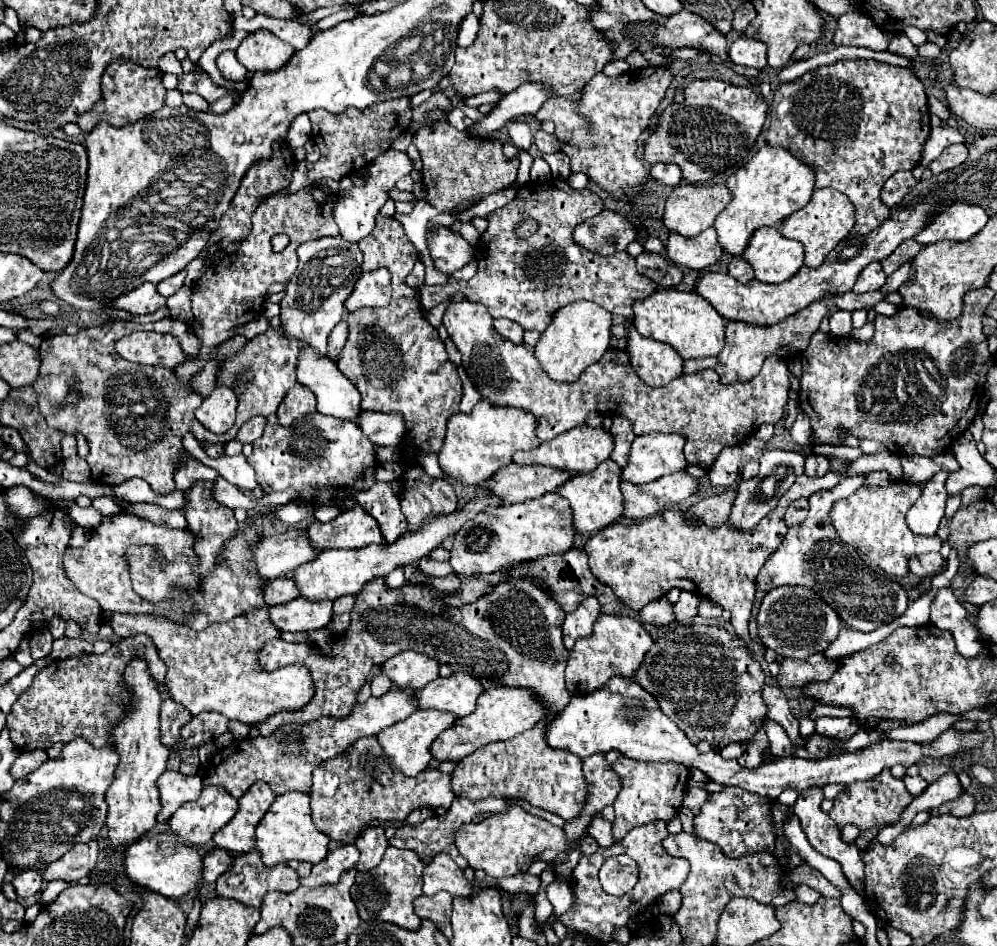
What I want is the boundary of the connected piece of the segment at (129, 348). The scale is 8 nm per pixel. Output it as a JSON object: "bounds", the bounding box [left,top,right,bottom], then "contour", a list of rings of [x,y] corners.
{"bounds":[116,331,186,367],"contour":[[[136,331],[116,343],[116,353],[128,361],[156,367],[180,365],[186,357],[172,335]]]}

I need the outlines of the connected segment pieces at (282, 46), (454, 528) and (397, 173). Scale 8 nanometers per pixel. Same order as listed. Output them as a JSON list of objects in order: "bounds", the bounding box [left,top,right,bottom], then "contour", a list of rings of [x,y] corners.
[{"bounds":[236,29,294,75],"contour":[[[258,29],[250,33],[240,47],[236,49],[238,61],[248,69],[250,75],[256,71],[278,71],[284,63],[294,55],[294,47],[278,39],[274,33],[266,29]]]},{"bounds":[294,495,502,601],"contour":[[[476,495],[470,499],[462,509],[456,509],[450,515],[430,517],[420,525],[418,531],[408,531],[404,537],[398,537],[392,545],[366,545],[362,549],[328,549],[318,555],[316,561],[304,563],[294,571],[300,595],[310,601],[322,601],[322,599],[336,599],[342,595],[356,595],[362,591],[366,583],[378,577],[386,577],[396,567],[406,567],[408,563],[416,563],[418,559],[426,557],[432,549],[436,549],[446,537],[460,531],[464,521],[476,517],[484,507],[488,505],[502,505],[502,499],[496,495]]]},{"bounds":[334,149,412,243],"contour":[[[390,149],[388,153],[382,153],[380,157],[376,157],[376,161],[372,161],[372,165],[366,167],[366,177],[362,187],[350,187],[338,193],[338,201],[334,205],[334,221],[340,227],[340,235],[350,243],[356,243],[362,237],[366,237],[374,229],[376,213],[390,199],[390,189],[396,185],[400,177],[408,175],[410,171],[412,171],[412,161],[402,151]]]}]

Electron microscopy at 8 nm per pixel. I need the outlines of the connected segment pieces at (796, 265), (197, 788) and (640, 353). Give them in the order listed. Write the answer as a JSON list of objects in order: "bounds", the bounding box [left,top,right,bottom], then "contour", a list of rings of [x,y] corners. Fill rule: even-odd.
[{"bounds":[742,227,804,283],"contour":[[[774,227],[758,229],[742,257],[752,265],[756,279],[764,283],[782,283],[804,265],[802,245],[782,237]]]},{"bounds":[158,771,202,823],"contour":[[[164,771],[158,779],[158,791],[162,799],[162,811],[158,815],[160,823],[166,823],[180,805],[196,801],[202,791],[202,777],[182,775],[178,771]]]},{"bounds":[612,323,682,387],"contour":[[[626,323],[614,325],[612,333],[626,337],[630,365],[650,387],[662,387],[682,375],[682,359],[668,345],[640,337],[640,333]]]}]

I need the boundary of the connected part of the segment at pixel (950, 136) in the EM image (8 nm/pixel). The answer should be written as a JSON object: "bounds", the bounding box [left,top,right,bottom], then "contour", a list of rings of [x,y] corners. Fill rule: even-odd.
{"bounds":[922,127,966,167],"contour":[[[932,127],[928,141],[924,143],[924,153],[922,153],[922,165],[928,167],[934,159],[940,157],[940,153],[952,145],[952,143],[964,143],[966,139],[960,135],[958,129],[954,127]]]}

